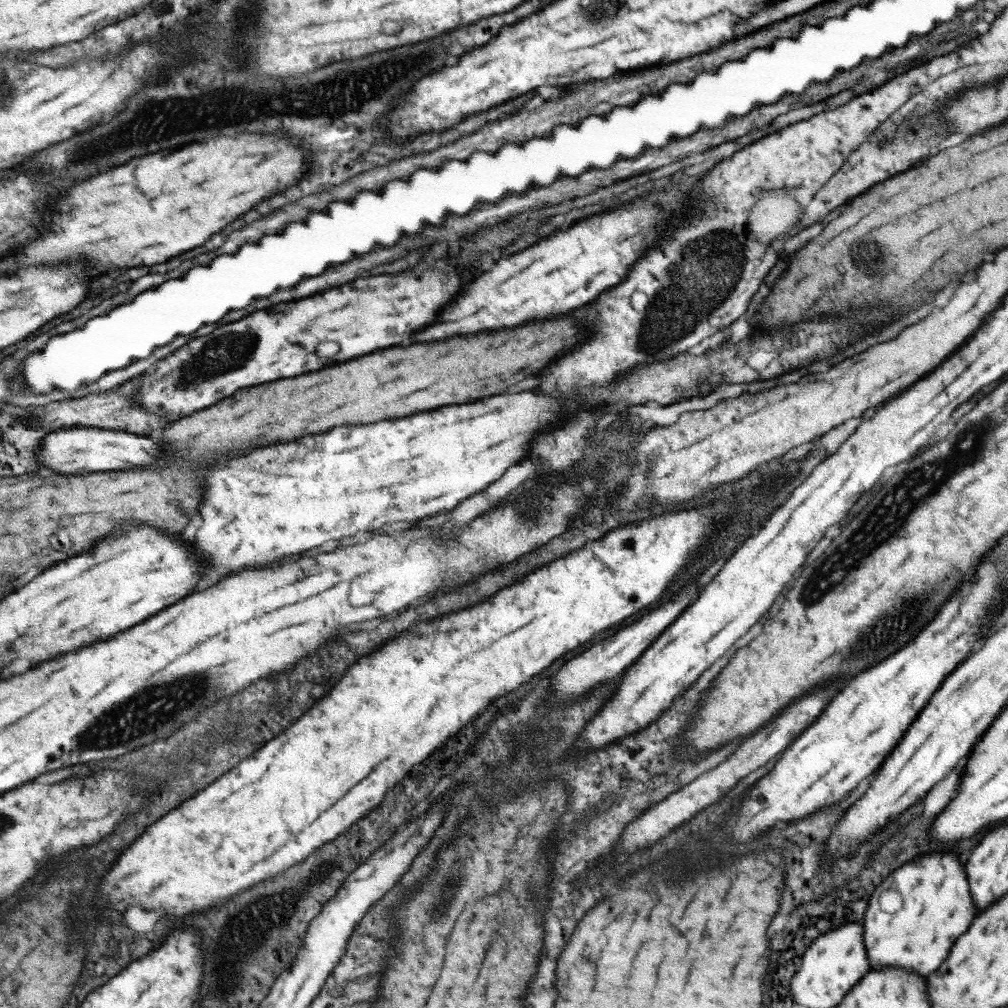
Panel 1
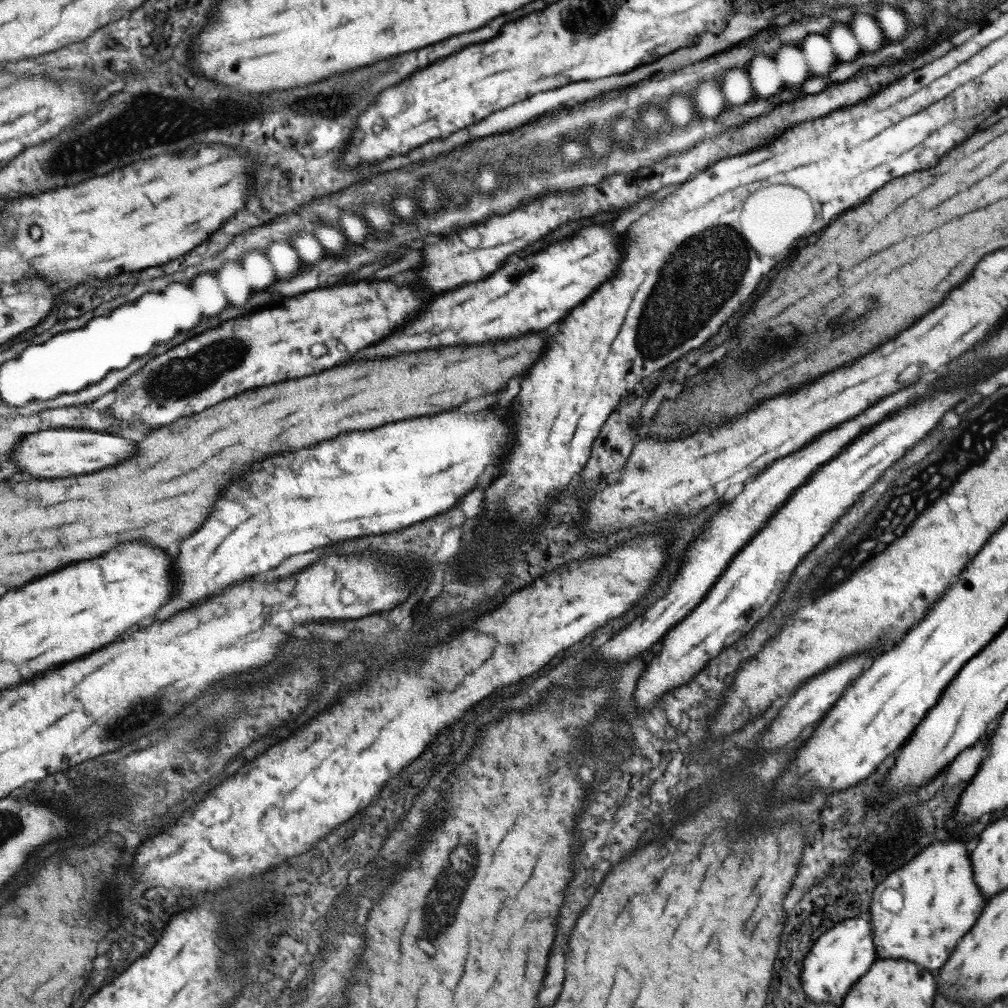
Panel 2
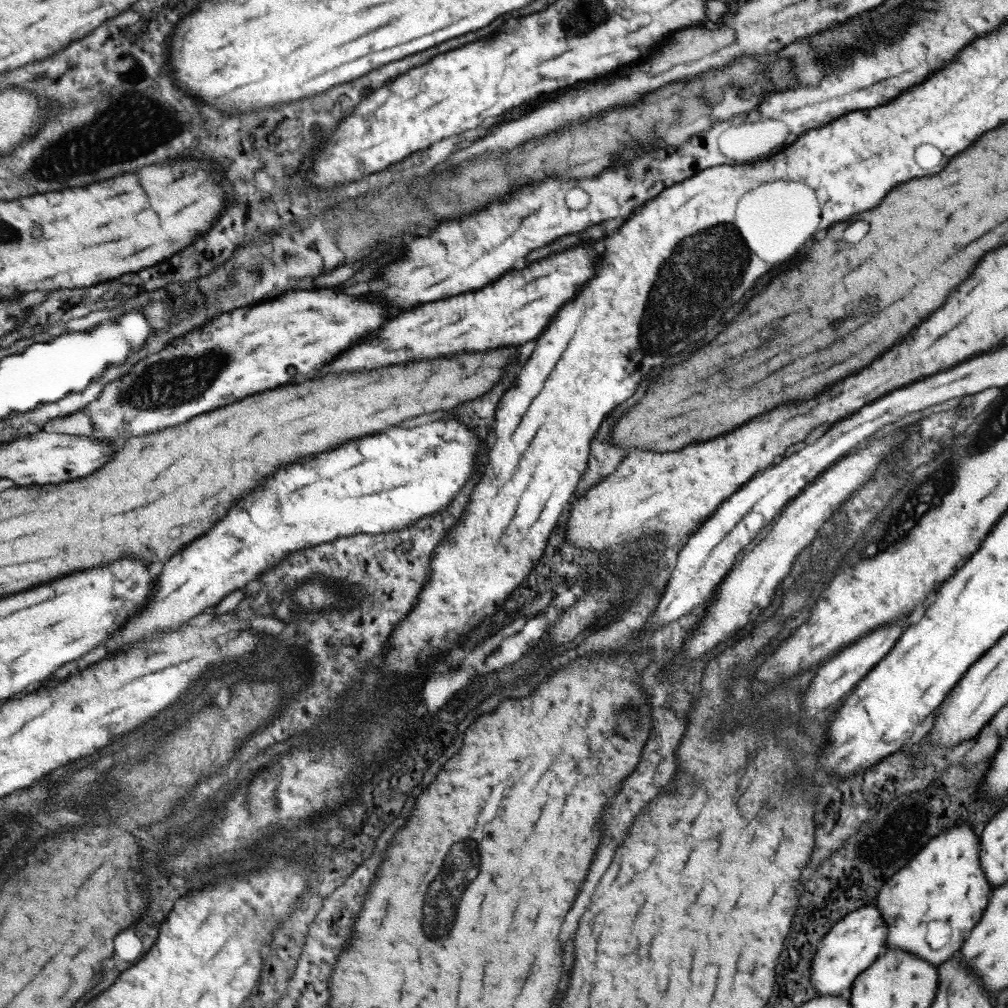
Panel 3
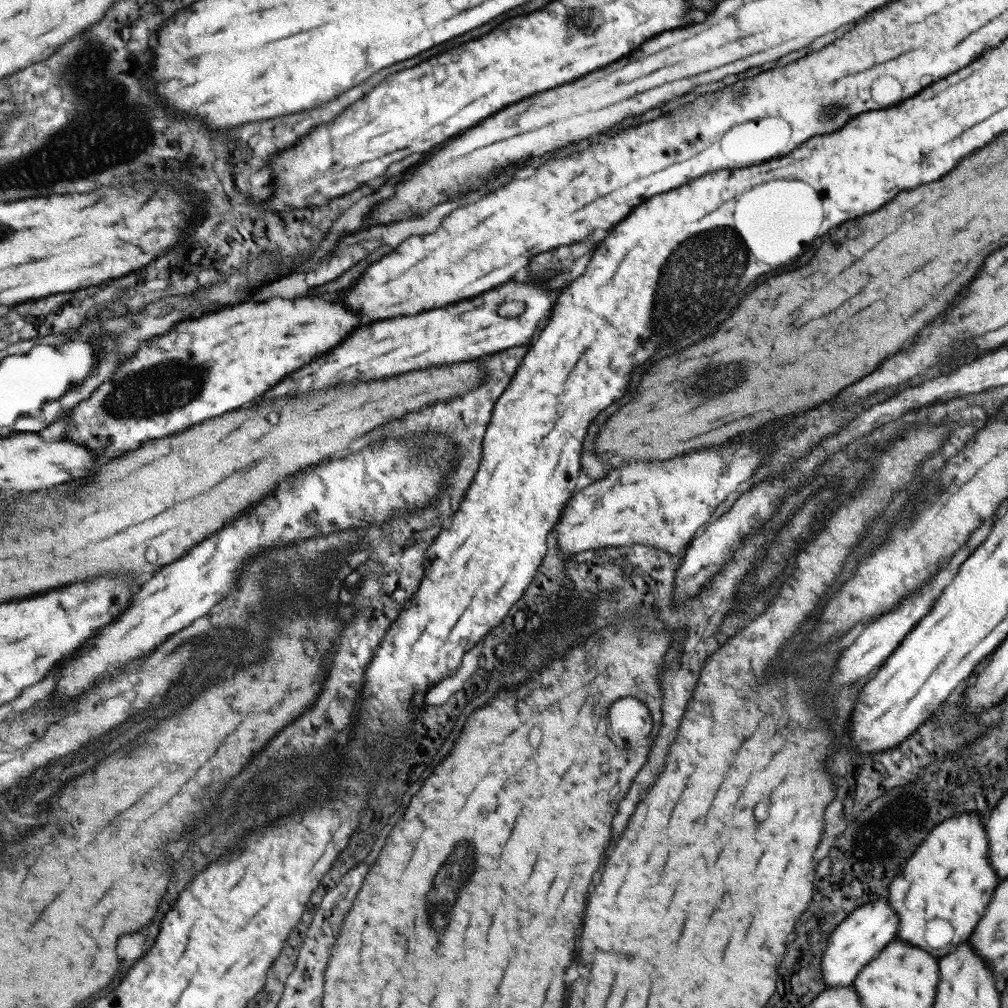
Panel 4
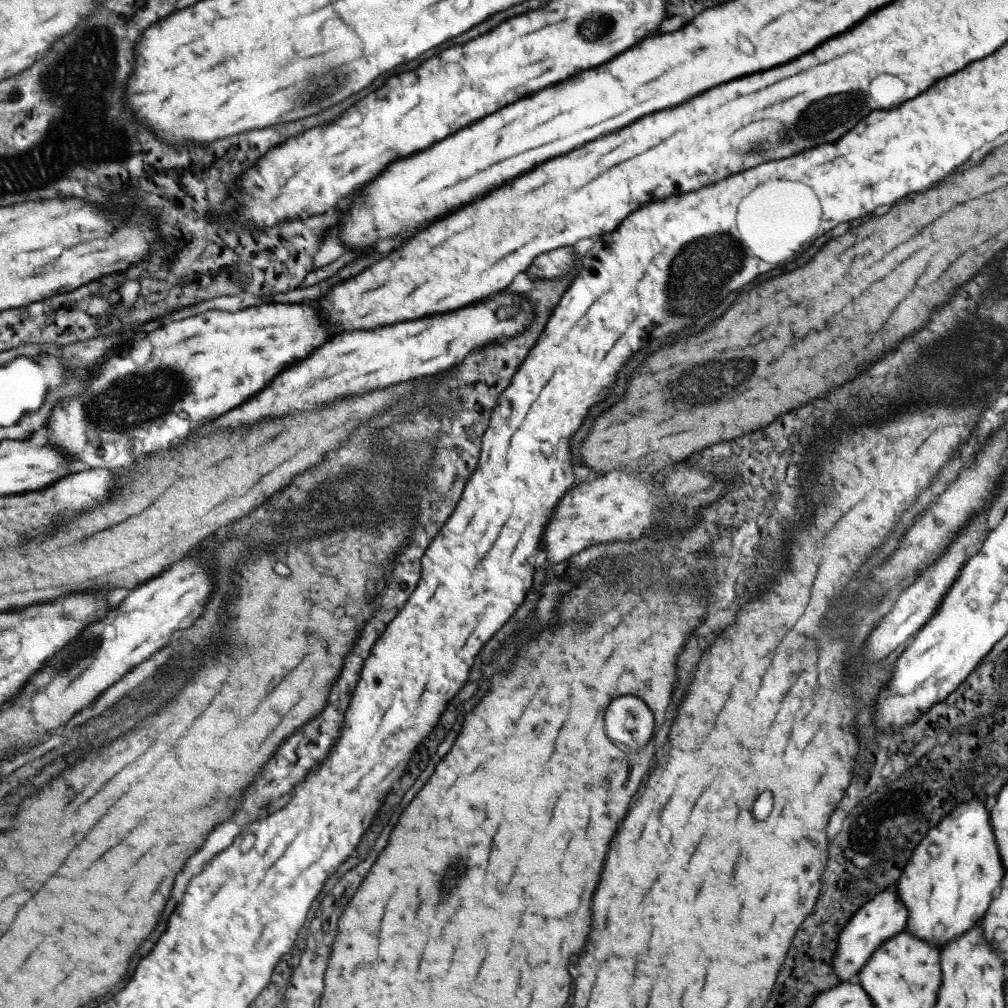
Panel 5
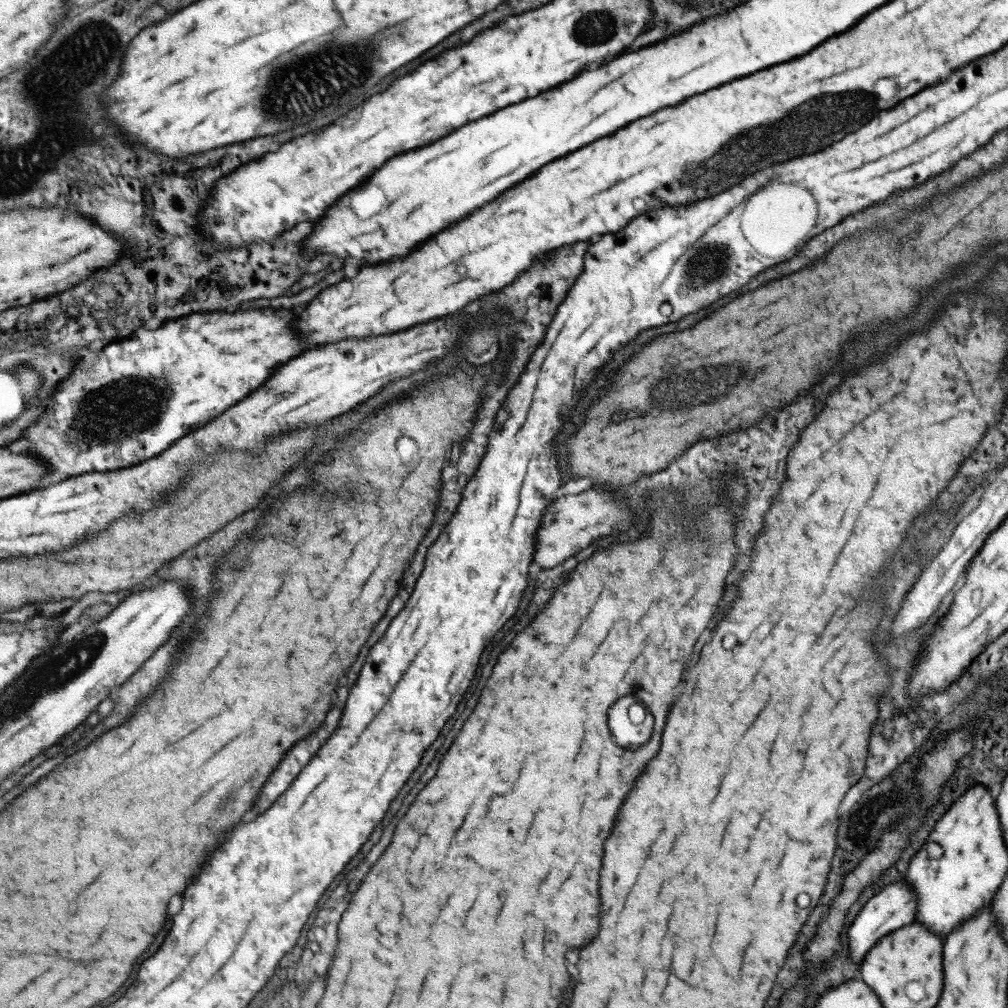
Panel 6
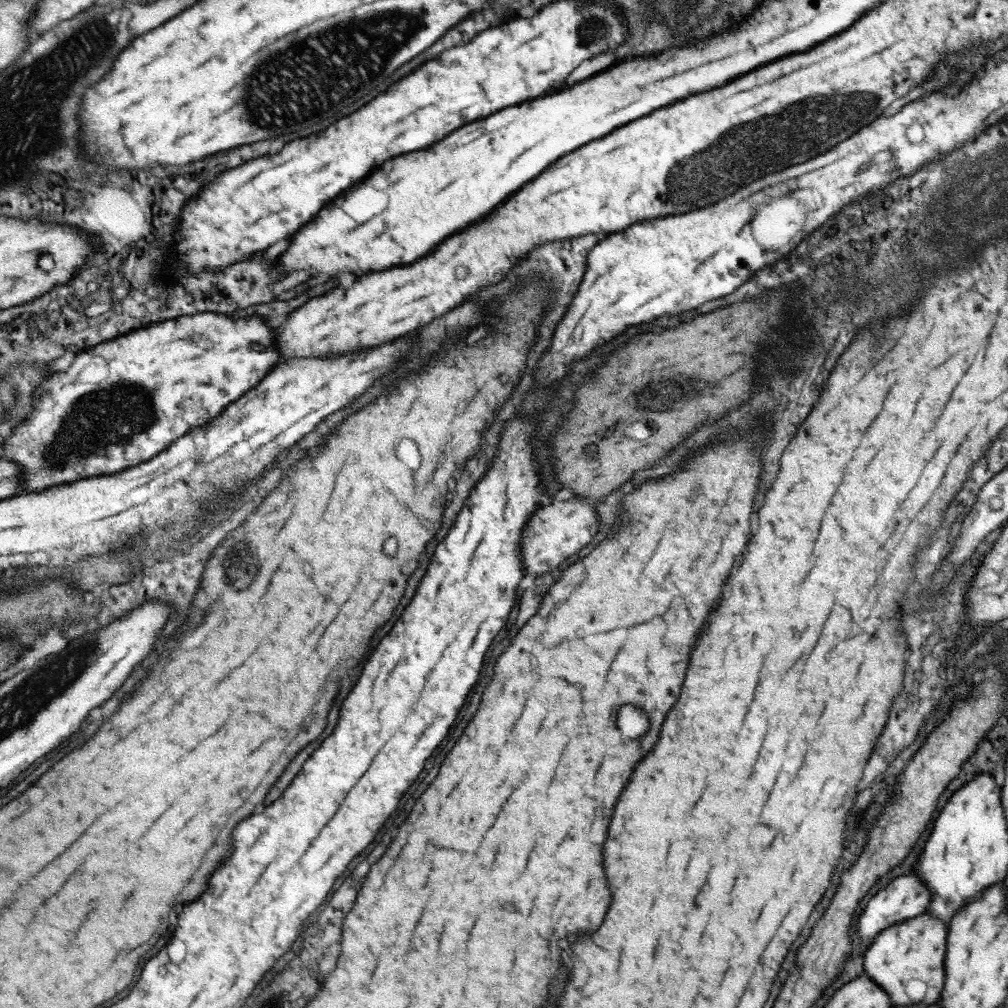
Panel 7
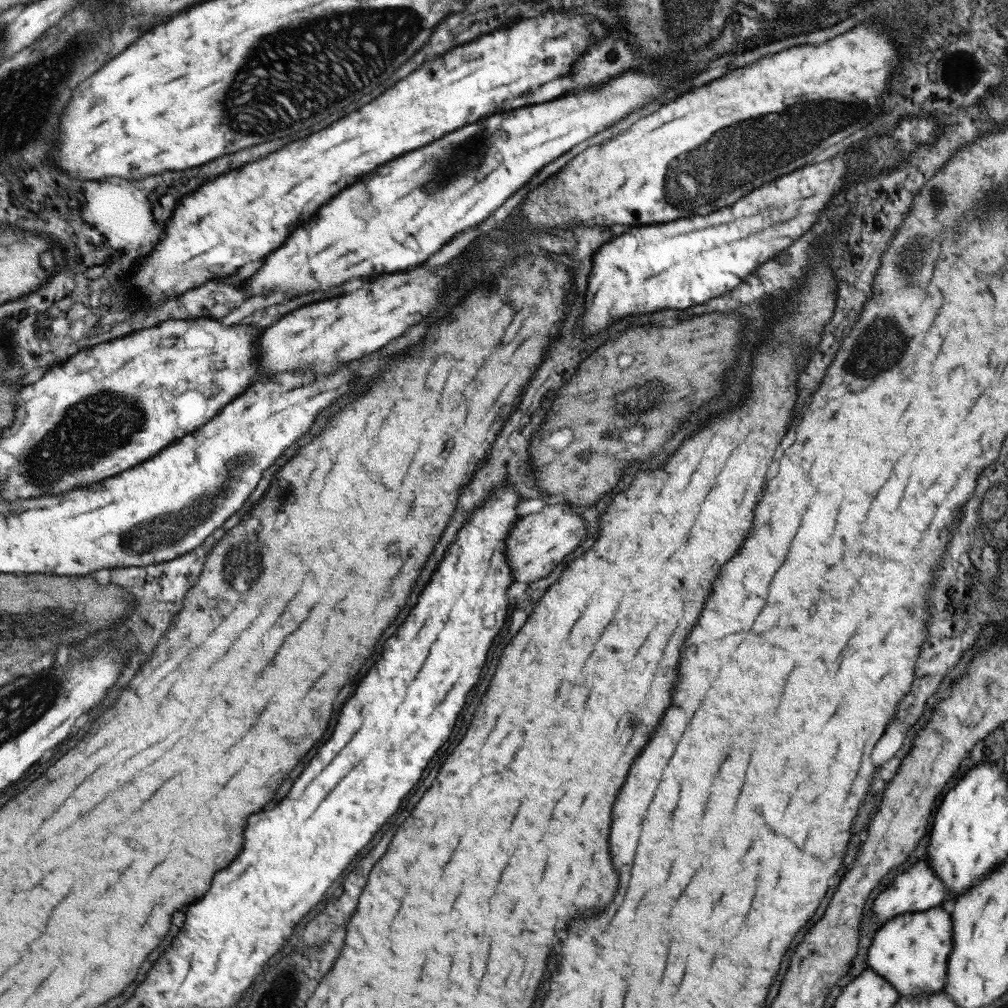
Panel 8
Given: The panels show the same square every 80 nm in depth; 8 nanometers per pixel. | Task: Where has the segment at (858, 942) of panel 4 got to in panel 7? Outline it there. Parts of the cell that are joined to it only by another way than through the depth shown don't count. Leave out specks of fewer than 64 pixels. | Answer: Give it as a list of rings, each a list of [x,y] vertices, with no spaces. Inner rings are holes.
[[[912,869],[909,871],[909,874],[891,880],[883,890],[878,890],[867,901],[867,905],[861,911],[861,915],[859,915],[857,920],[857,932],[861,940],[866,945],[867,943],[870,944],[873,938],[877,936],[877,933],[880,933],[884,928],[925,913],[926,908],[929,906],[931,895],[924,880],[920,879],[918,874]]]

